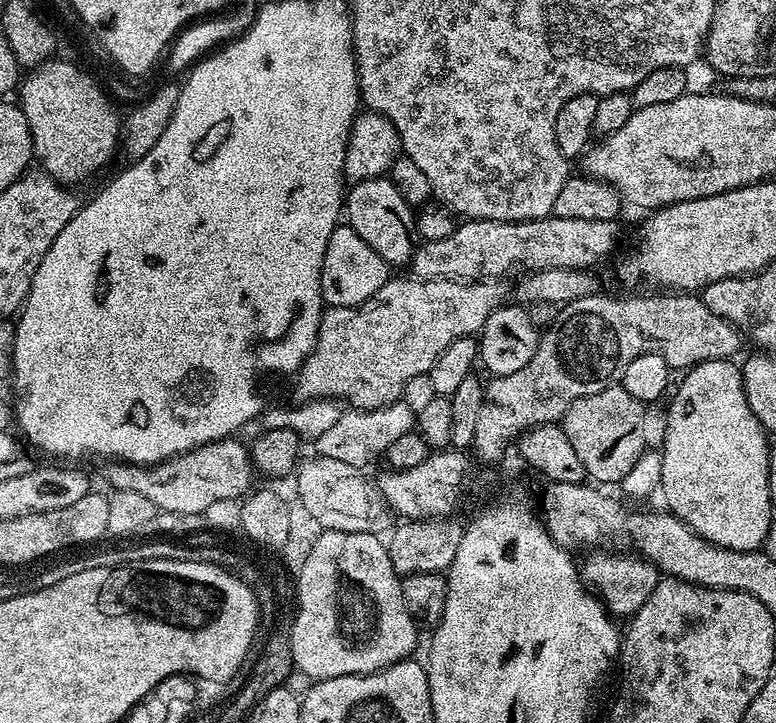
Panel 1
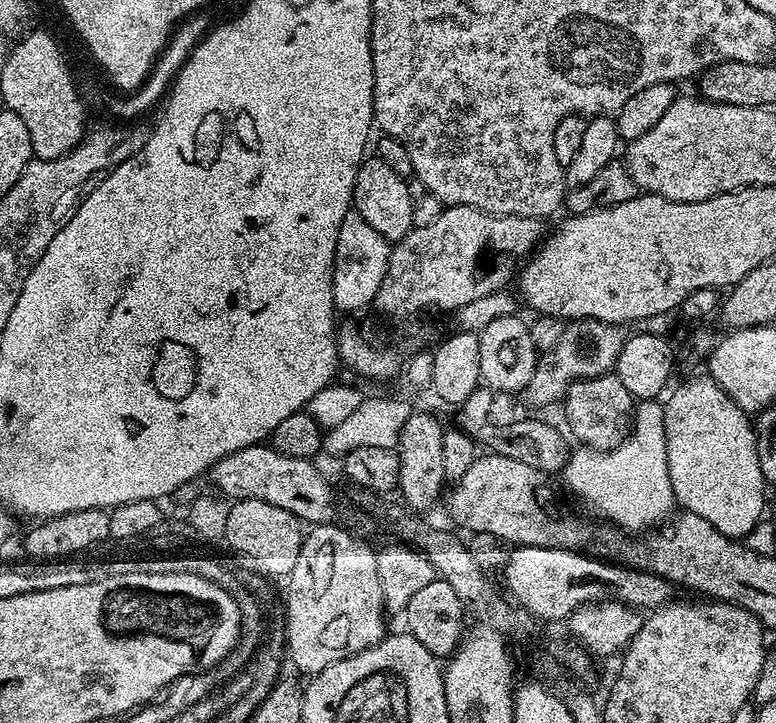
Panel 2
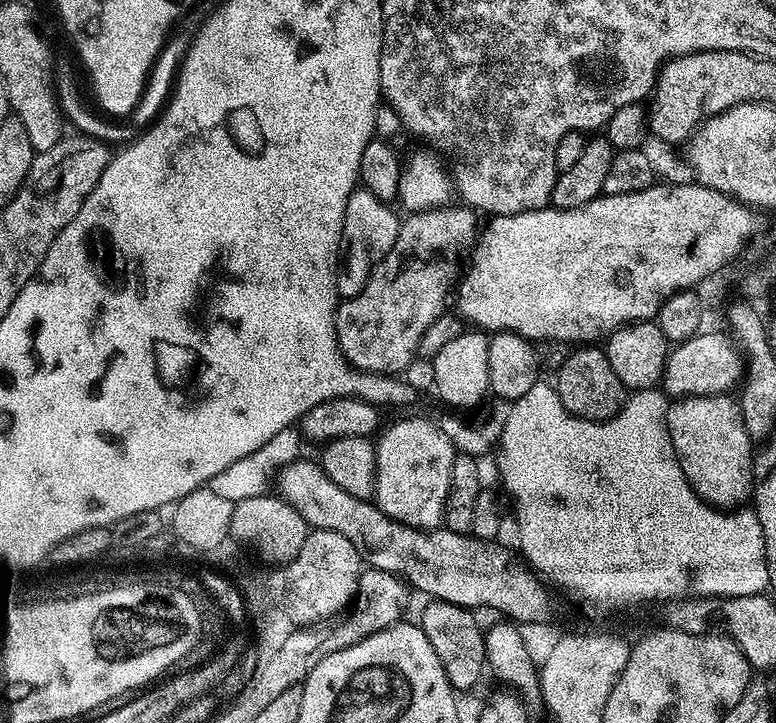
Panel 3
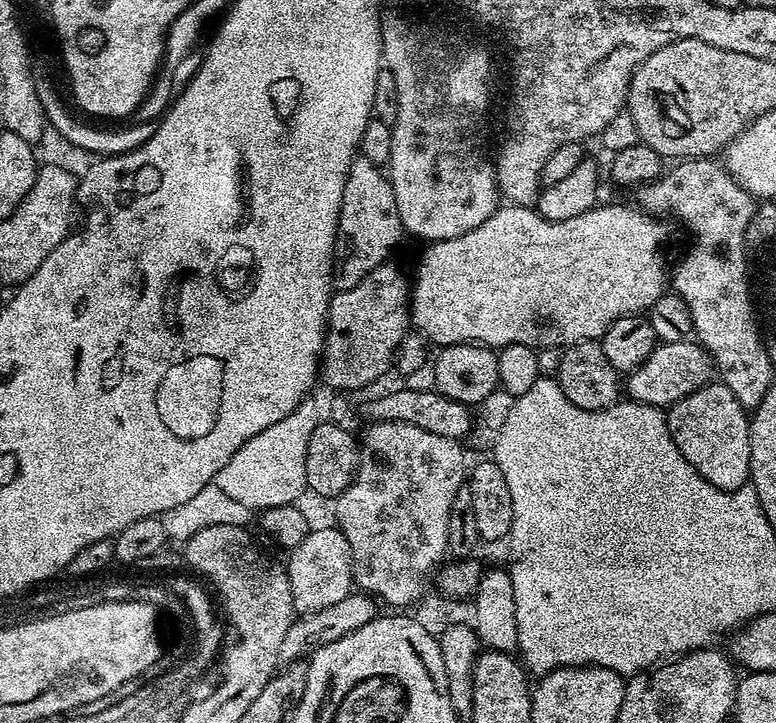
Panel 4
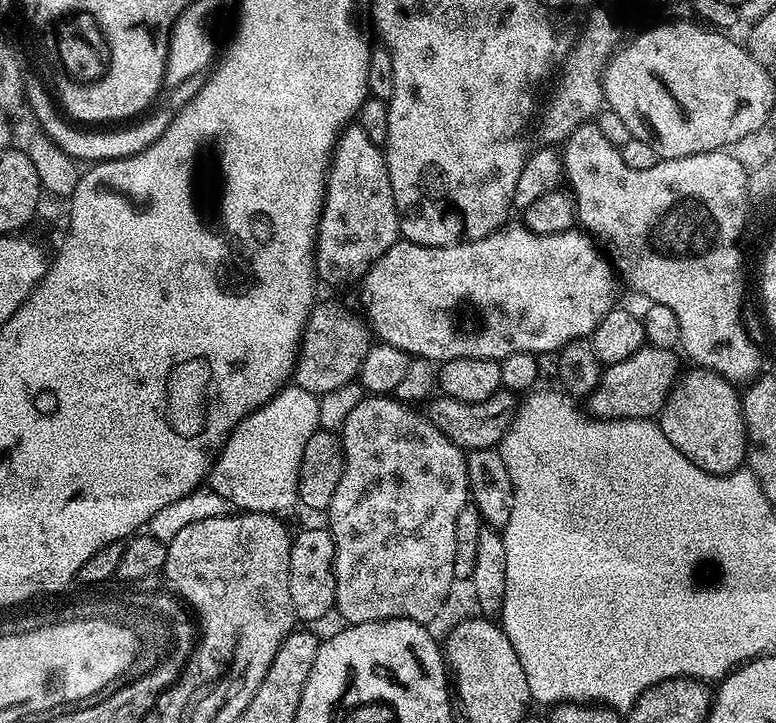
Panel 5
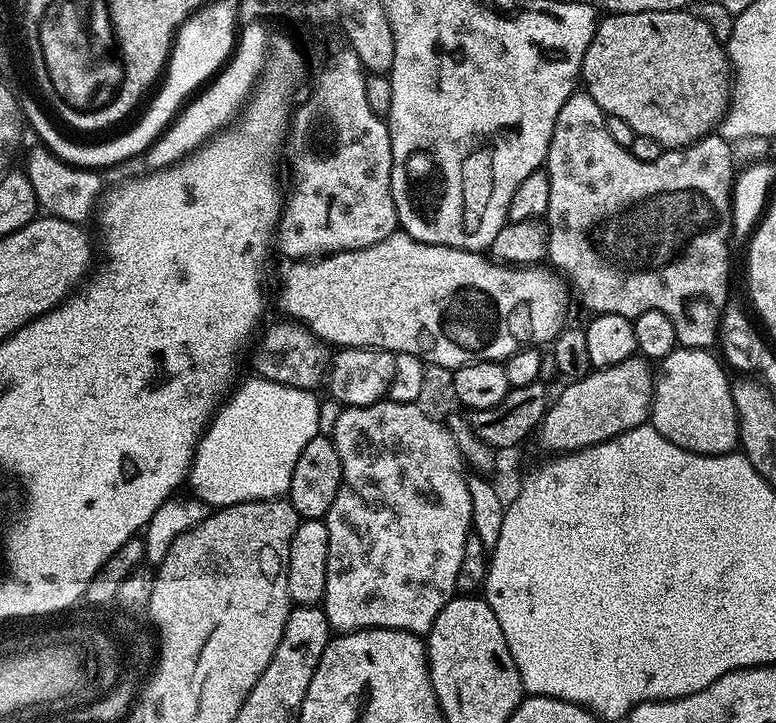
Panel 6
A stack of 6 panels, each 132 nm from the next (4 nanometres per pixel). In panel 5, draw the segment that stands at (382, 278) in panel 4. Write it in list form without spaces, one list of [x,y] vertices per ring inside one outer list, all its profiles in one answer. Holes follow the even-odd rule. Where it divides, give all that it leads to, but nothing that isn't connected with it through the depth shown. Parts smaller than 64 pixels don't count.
[[[317,303],[308,317],[308,325],[304,327],[304,337],[300,339],[294,369],[295,387],[313,392],[319,398],[330,390],[338,390],[338,386],[353,383],[359,377],[370,347],[370,328],[365,317],[360,316],[355,316],[340,304]]]

